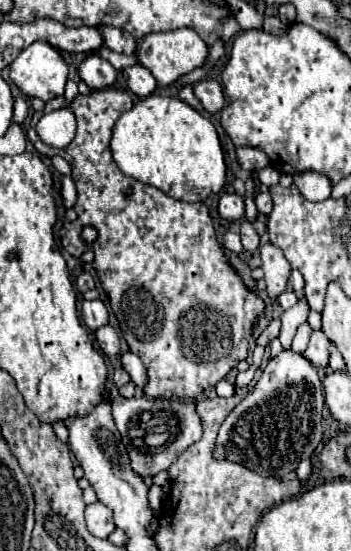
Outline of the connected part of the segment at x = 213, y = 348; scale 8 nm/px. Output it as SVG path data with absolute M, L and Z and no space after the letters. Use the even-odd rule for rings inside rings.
M117 88L93 90L87 96L77 94L73 102L65 100L65 96L59 96L55 100L49 100L43 112L47 114L59 108L69 108L77 118L77 136L69 146L59 150L53 146L45 146L45 142L41 142L41 138L35 132L39 112L33 114L27 136L39 154L47 158L57 154L65 158L73 168L73 182L77 186L77 202L73 210L77 212L77 220L73 220L69 228L65 226L59 230L61 244L75 258L79 258L87 248L95 252L93 266L101 280L103 290L109 296L111 310L119 320L123 338L127 340L131 352L135 352L147 368L149 382L145 384L143 392L149 398L193 400L203 390L223 380L229 374L229 370L237 366L239 360L247 358L247 344L251 338L251 330L257 318L261 316L265 302L255 292L245 288L241 276L225 260L225 254L217 244L213 220L205 204L201 202L191 204L171 198L169 194L165 194L155 186L125 176L113 162L109 148L113 126L123 112L133 108L131 92ZM87 224L93 224L99 232L99 238L91 246L85 244L79 236L81 228Z

